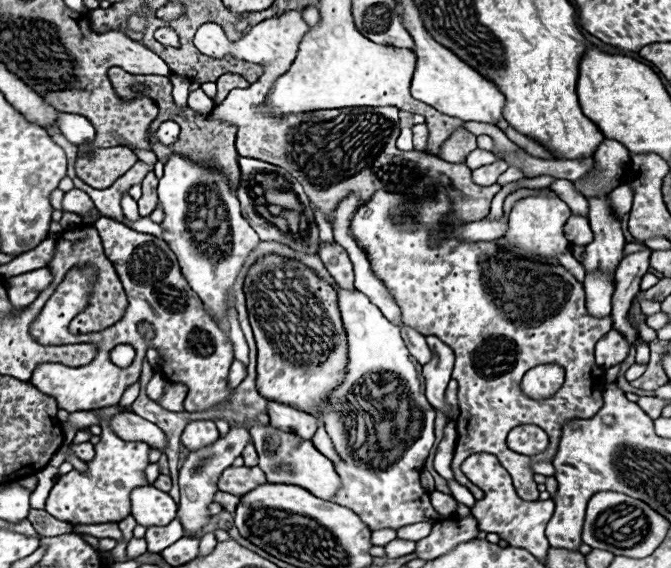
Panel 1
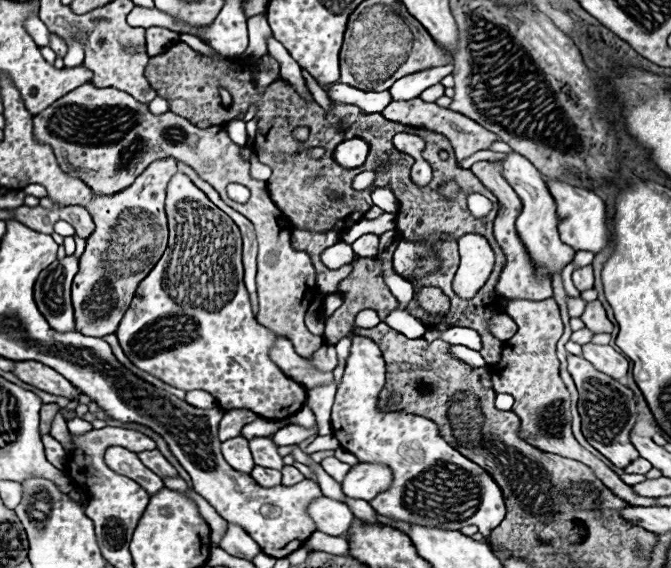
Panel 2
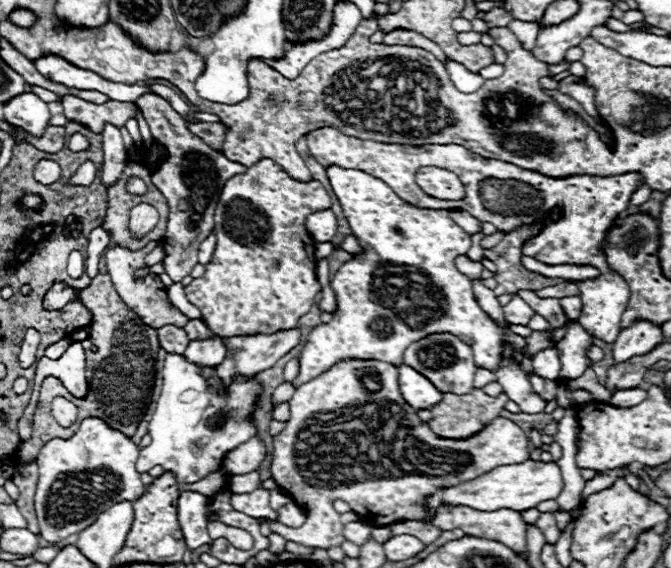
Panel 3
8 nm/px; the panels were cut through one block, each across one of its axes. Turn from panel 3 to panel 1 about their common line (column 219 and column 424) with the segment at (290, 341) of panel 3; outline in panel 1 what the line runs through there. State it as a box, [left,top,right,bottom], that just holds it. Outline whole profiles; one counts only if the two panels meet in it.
[422,336,454,422]

